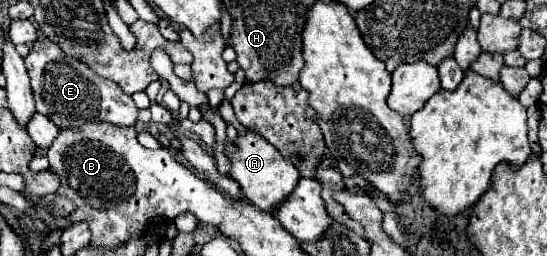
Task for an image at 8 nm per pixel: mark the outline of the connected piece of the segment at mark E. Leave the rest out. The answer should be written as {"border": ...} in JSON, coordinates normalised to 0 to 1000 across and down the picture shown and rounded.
{"border":[[[86,145],[60,168],[46,254],[57,301],[68,441],[90,457],[104,488],[104,504],[137,504],[166,473],[192,473],[229,496],[250,480],[254,426],[247,418],[243,387],[218,348],[214,324],[181,301],[144,230],[119,215],[112,184],[104,184]]]}

